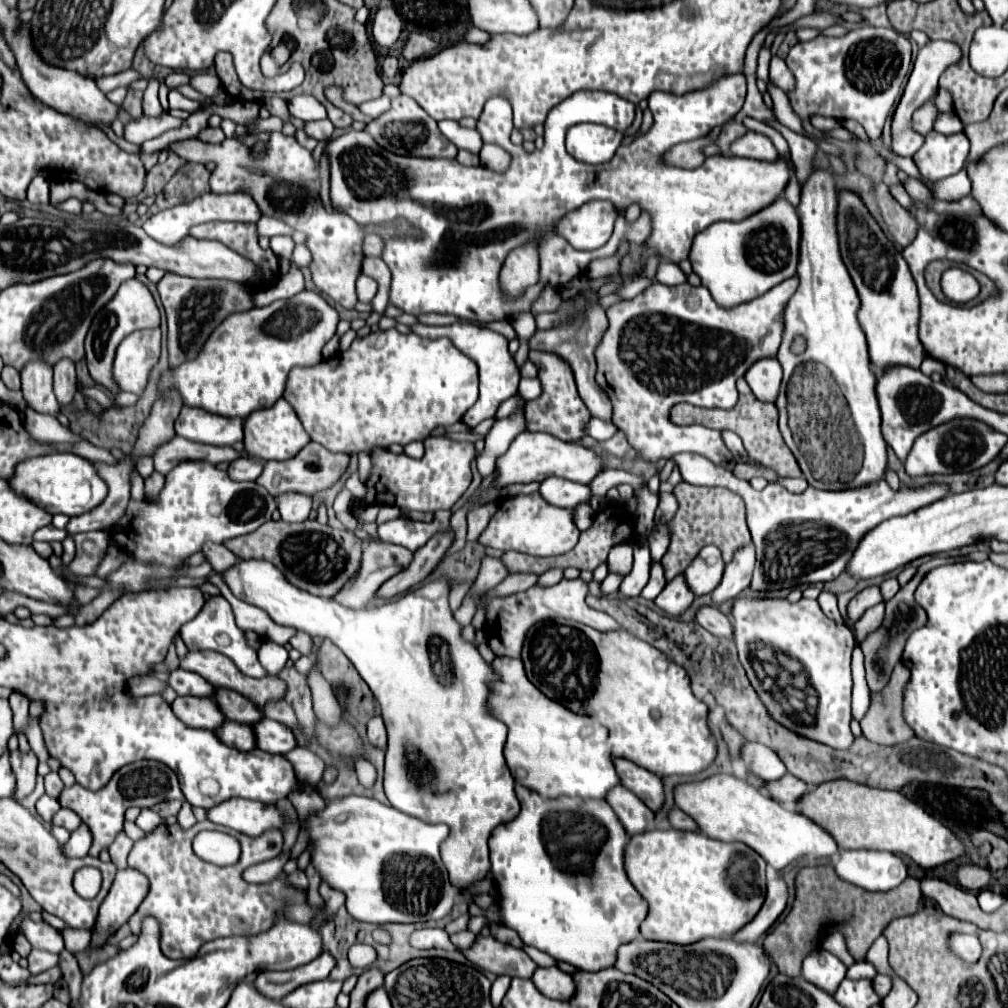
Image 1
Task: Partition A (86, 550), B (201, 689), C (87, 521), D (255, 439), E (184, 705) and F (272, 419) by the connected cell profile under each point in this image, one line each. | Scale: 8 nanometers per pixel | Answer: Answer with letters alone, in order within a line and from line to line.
A
B
C
D F
E

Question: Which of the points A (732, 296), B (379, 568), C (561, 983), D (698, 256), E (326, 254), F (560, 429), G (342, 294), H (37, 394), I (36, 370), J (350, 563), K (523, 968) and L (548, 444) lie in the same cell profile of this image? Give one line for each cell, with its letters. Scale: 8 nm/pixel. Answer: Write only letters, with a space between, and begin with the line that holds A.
A D
B
C
E G
F
H I
J
K
L

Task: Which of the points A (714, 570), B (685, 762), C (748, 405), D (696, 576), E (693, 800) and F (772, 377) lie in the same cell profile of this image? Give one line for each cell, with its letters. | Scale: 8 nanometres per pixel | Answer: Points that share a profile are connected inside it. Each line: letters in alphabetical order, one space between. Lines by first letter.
A D
B
C
E
F

